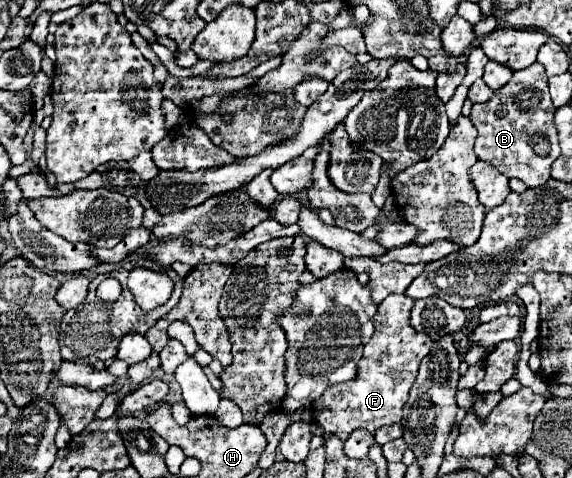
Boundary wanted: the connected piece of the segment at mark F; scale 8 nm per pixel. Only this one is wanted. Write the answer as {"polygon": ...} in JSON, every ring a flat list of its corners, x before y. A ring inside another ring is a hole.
{"polygon":[[389,295,379,307,373,319,375,333,365,345,363,357,357,363,355,379,329,387,313,403,315,421,325,429,325,435,337,435,345,441,351,429,365,427,367,431,377,431,383,425,393,425,401,421,403,405,409,399,409,389,417,377,421,359,431,351,431,341,423,333,417,333,409,325,413,301,407,295]]}

